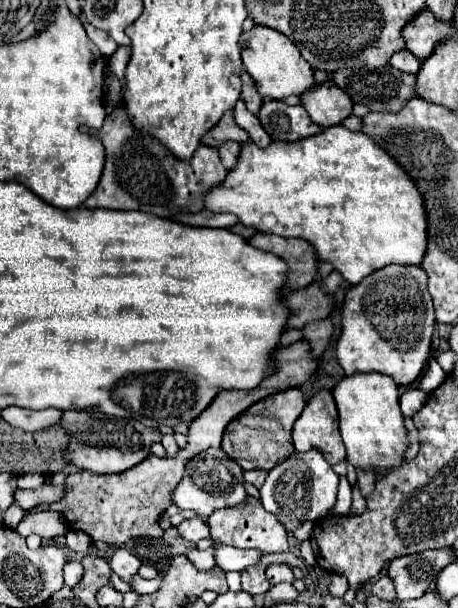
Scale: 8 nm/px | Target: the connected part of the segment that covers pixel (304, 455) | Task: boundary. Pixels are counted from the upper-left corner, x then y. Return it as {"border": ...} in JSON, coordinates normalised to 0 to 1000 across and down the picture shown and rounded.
{"border":[[[694,740],[672,743],[642,743],[624,757],[616,757],[603,770],[590,773],[576,799],[568,803],[568,822],[572,832],[603,845],[603,852],[624,865],[629,875],[638,875],[651,862],[668,855],[694,855],[712,849],[729,826],[738,809],[738,780],[725,773],[725,766],[712,760],[712,753]]]}

